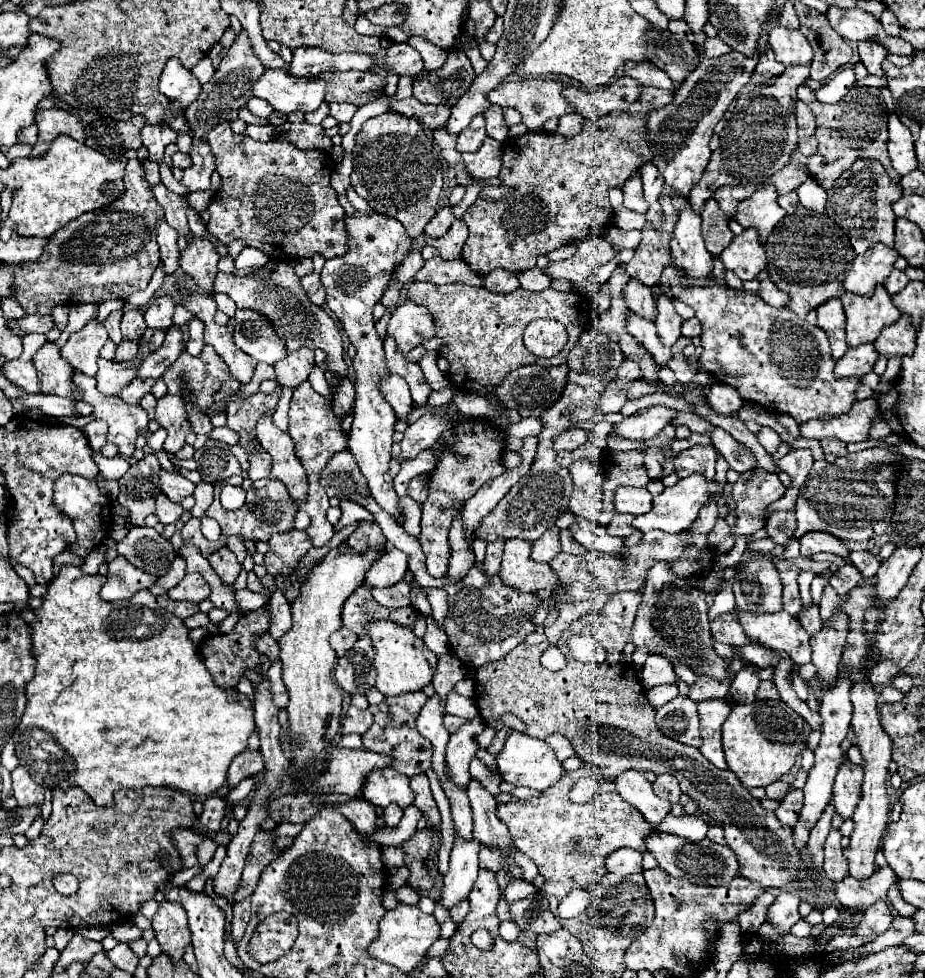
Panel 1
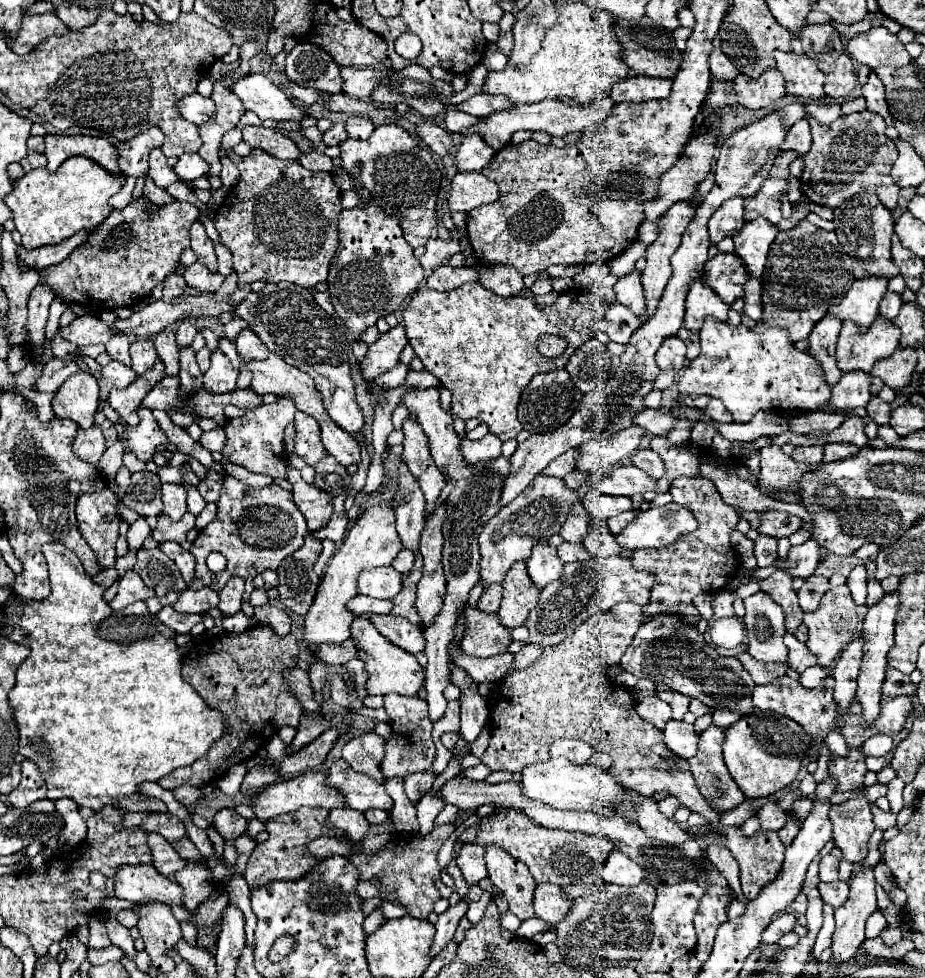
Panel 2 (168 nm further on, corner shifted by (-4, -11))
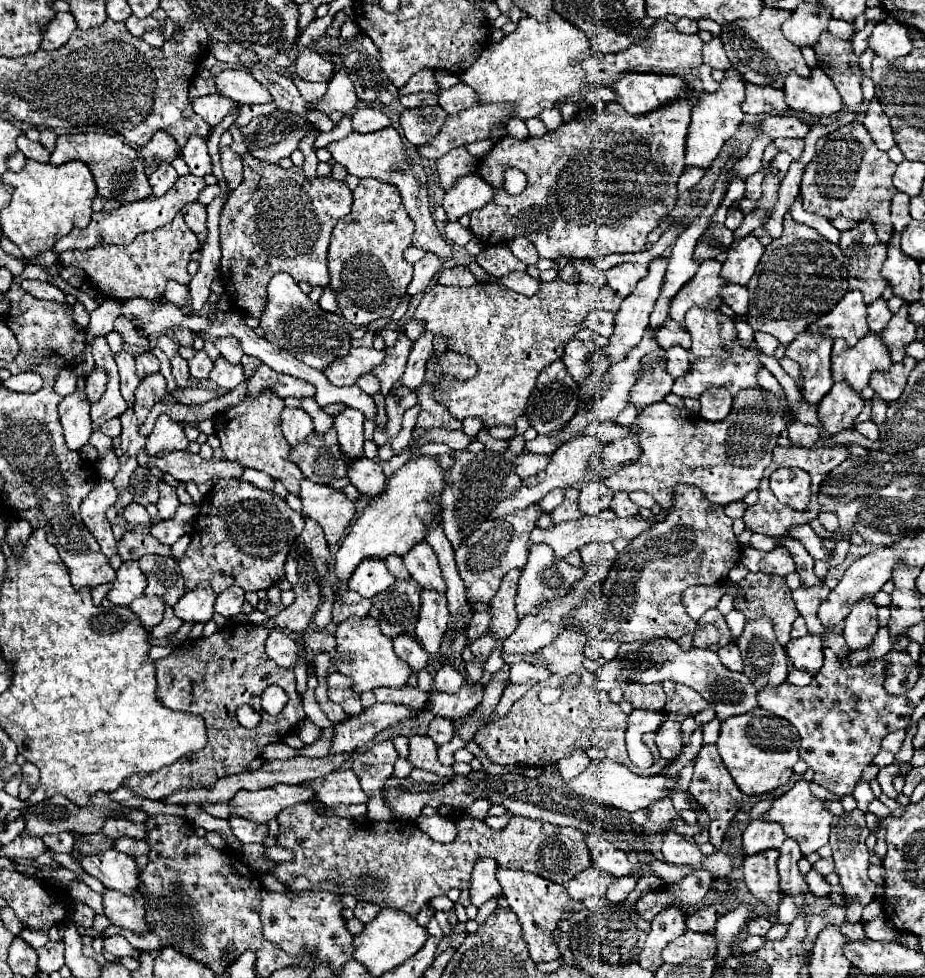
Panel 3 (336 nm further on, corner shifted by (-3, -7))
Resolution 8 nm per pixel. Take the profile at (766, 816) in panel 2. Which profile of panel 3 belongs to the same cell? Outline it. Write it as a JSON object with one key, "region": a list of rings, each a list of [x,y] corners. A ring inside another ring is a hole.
{"region":[[[751,821],[743,833],[743,851],[745,855],[757,855],[767,849],[779,849],[785,841],[785,833],[777,823]]]}

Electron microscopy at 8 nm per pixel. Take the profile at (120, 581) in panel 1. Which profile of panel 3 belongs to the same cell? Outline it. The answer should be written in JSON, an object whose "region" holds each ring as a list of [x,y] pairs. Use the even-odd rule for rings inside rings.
{"region":[[[127,561],[119,567],[117,577],[113,581],[113,589],[109,591],[107,599],[115,605],[129,605],[137,597],[143,595],[147,587],[147,579],[139,569],[137,561]]]}

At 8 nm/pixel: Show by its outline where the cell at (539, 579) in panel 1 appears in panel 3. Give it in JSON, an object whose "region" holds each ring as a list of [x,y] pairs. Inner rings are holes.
{"region":[[[521,569],[509,571],[501,581],[499,591],[495,593],[495,597],[489,603],[489,607],[491,607],[489,635],[493,635],[497,641],[507,639],[519,623],[519,617],[515,613],[515,593],[517,593],[519,575],[521,575]]]}

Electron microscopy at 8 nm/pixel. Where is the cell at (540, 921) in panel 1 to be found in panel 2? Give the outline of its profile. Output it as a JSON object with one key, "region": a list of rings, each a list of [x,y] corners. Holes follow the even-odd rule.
{"region":[[[538,885],[534,891],[534,913],[538,919],[546,921],[550,927],[548,931],[556,931],[558,921],[568,913],[570,909],[570,897],[560,893],[556,885]]]}

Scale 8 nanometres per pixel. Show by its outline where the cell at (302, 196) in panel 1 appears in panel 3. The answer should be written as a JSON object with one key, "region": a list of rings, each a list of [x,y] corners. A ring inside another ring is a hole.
{"region":[[[245,153],[243,157],[243,183],[231,191],[227,203],[221,209],[221,281],[225,291],[237,311],[259,319],[265,311],[267,301],[267,283],[277,273],[289,273],[295,281],[307,281],[311,287],[327,287],[327,245],[335,223],[349,215],[353,205],[353,195],[347,185],[327,177],[315,177],[313,183],[305,183],[301,167],[283,169],[279,165],[269,165]]]}

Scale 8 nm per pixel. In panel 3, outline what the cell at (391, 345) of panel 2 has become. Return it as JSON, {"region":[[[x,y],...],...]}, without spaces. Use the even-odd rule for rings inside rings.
{"region":[[[351,347],[345,357],[335,359],[331,365],[323,369],[325,377],[337,385],[353,385],[363,373],[369,373],[375,365],[379,365],[385,357],[385,351],[377,351],[373,347]]]}

